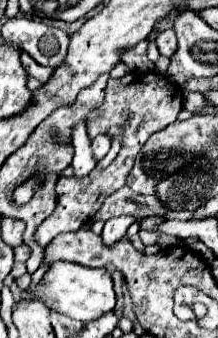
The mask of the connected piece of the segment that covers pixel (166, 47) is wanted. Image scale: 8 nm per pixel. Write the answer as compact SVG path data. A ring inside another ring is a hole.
M167 29L167 31L159 33L155 43L159 47L159 53L165 55L165 57L171 57L177 51L177 39L175 39L175 31L173 29Z

